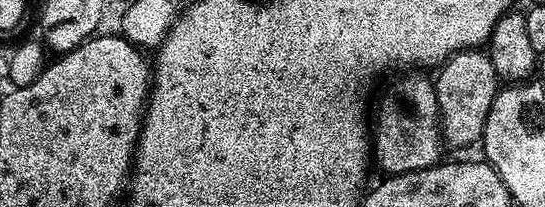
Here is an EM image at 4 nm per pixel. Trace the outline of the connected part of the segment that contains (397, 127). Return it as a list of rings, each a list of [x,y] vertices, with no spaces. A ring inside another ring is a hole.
[[[421,72],[398,73],[396,75],[396,78],[398,77],[397,82],[391,83],[390,86],[387,87],[386,90],[383,91],[381,94],[381,103],[379,103],[377,106],[377,123],[375,123],[374,126],[372,123],[372,126],[371,126],[371,154],[372,154],[372,157],[375,159],[375,166],[376,166],[376,158],[377,158],[377,166],[379,169],[382,170],[382,172],[383,172],[382,175],[392,176],[394,174],[406,174],[407,172],[415,172],[416,170],[422,170],[423,168],[427,168],[428,166],[436,166],[436,165],[438,165],[438,163],[440,163],[442,161],[443,155],[441,155],[441,150],[443,151],[443,131],[441,129],[441,109],[439,108],[439,104],[437,103],[437,88],[436,88],[434,79],[432,77],[424,78],[424,76],[421,74],[424,74],[424,73],[421,73]]]

